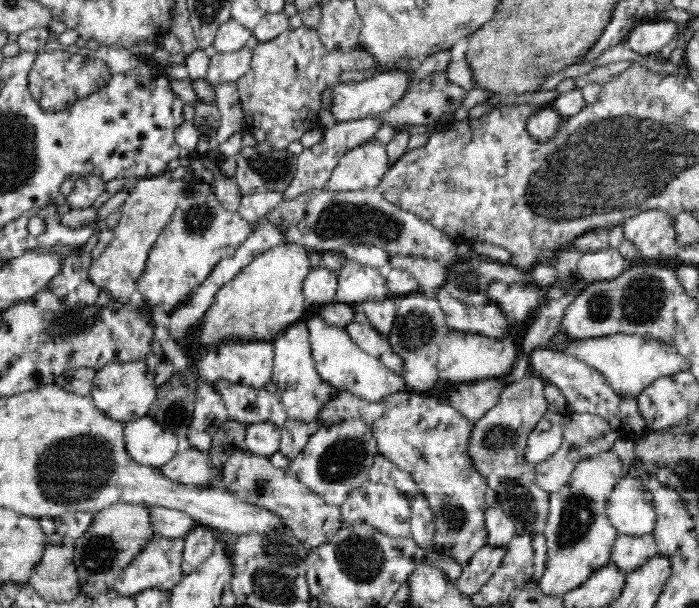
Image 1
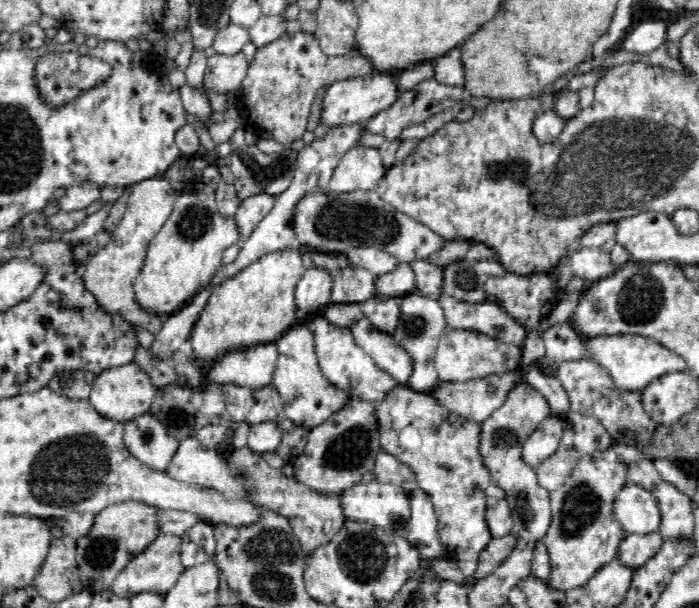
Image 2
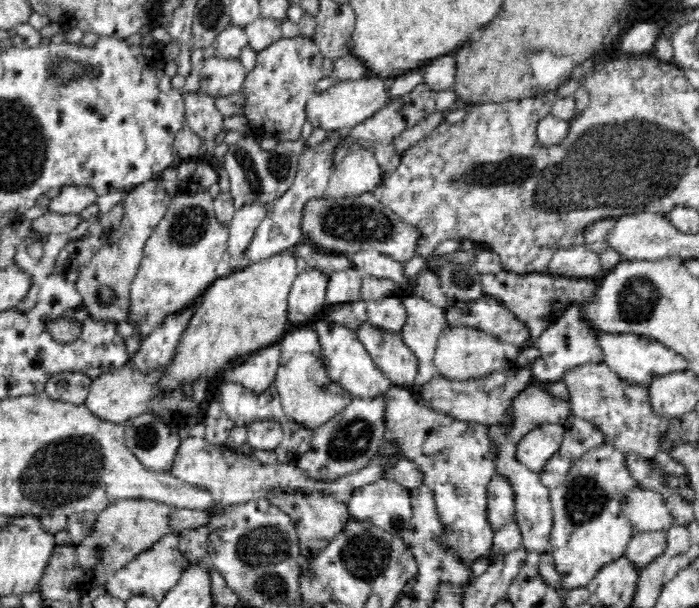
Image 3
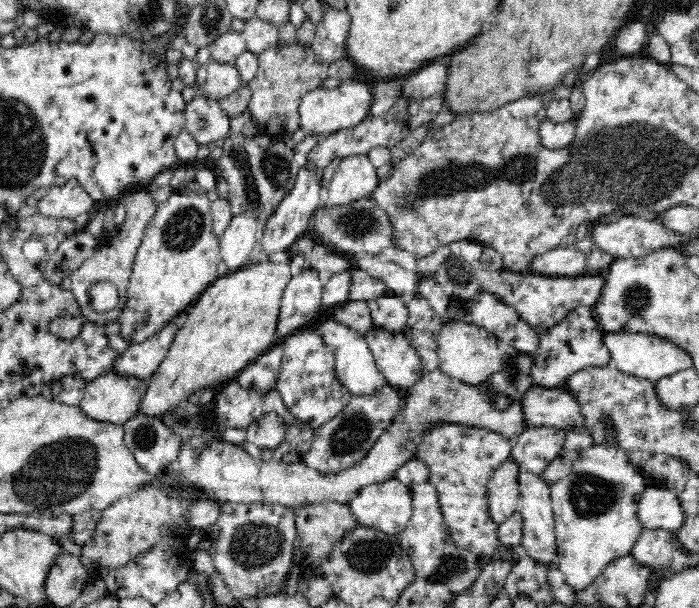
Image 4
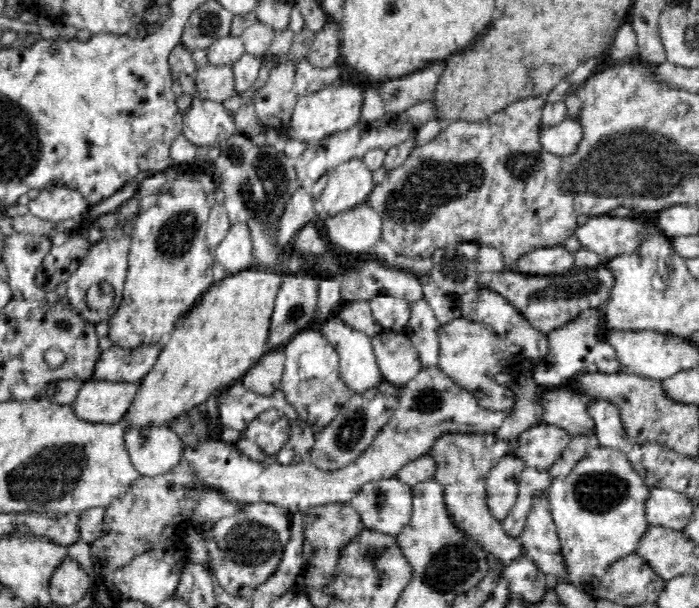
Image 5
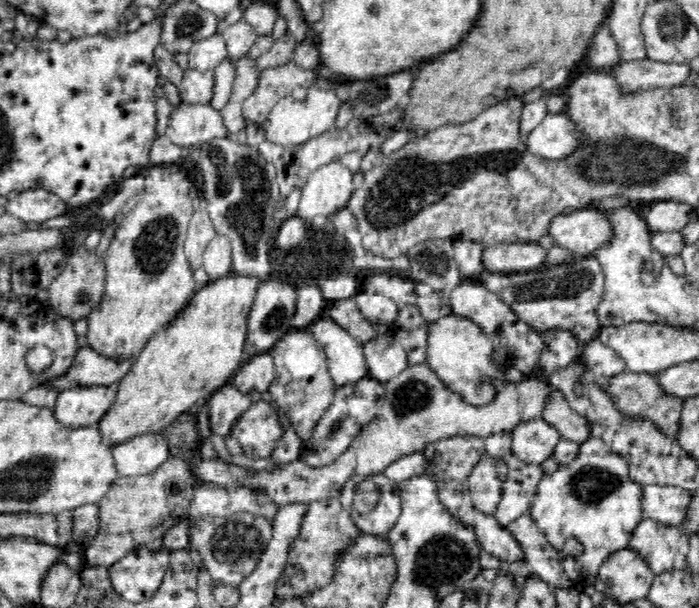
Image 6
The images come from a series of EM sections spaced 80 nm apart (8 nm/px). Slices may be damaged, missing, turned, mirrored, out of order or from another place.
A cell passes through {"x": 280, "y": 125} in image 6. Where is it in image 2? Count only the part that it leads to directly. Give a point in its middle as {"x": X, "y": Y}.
{"x": 348, "y": 102}

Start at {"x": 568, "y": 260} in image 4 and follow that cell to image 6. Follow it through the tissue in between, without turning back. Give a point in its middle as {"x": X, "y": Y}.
{"x": 516, "y": 258}

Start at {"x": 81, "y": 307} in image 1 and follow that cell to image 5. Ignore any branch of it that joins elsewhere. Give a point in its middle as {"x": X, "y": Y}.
{"x": 4, "y": 361}

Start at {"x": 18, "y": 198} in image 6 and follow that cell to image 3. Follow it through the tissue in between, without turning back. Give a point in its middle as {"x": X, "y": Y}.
{"x": 71, "y": 200}

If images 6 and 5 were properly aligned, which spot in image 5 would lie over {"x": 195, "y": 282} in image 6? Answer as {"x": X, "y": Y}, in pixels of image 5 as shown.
{"x": 209, "y": 282}

